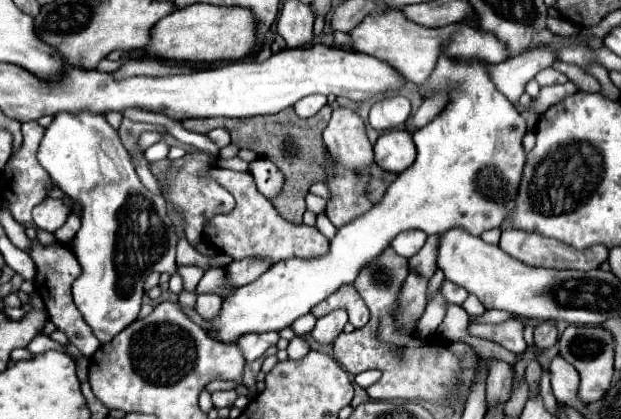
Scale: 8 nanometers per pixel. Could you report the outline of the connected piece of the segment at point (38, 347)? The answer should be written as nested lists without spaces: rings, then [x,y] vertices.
[[[37,335],[37,337],[31,341],[31,345],[27,345],[27,349],[29,349],[31,353],[45,353],[45,351],[49,351],[49,349],[55,349],[55,351],[63,351],[63,353],[67,353],[63,345],[51,341],[51,339],[45,337],[45,335]]]

